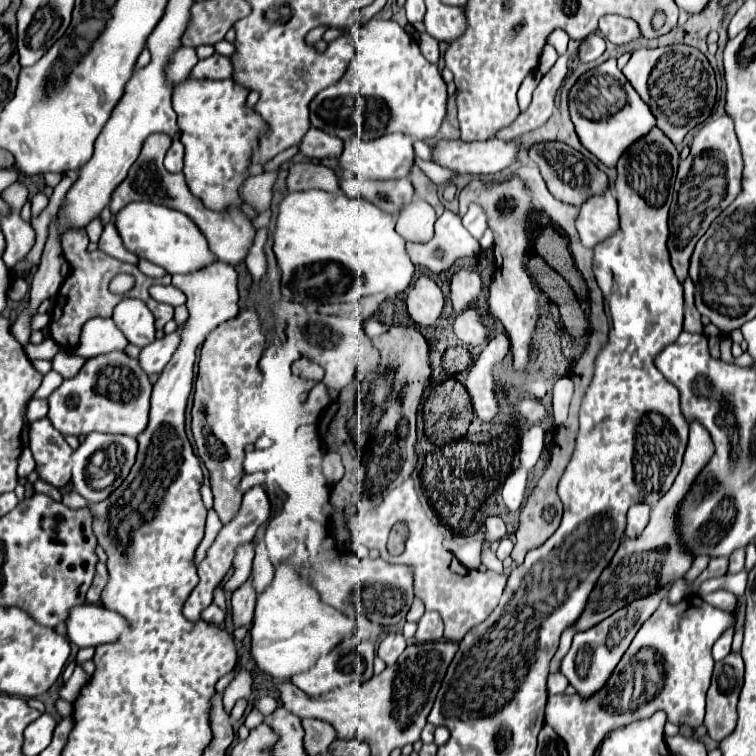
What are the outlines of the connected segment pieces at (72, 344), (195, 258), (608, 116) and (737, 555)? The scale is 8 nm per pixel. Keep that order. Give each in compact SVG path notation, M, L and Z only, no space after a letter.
M74 228L70 232L66 232L66 236L62 238L62 252L66 262L70 264L70 276L62 282L62 288L56 296L56 306L52 308L52 322L50 322L50 336L62 346L62 348L76 348L78 338L80 338L80 330L82 324L94 316L112 316L114 306L124 298L122 294L112 294L108 284L114 276L118 274L130 274L134 276L134 288L126 294L126 298L138 298L142 302L148 304L148 308L152 310L154 318L156 318L156 328L160 330L172 316L174 316L174 306L170 304L160 304L156 300L150 298L148 288L152 284L170 284L170 276L162 276L162 278L148 278L144 276L134 264L116 260L104 252L88 252L88 234L84 228Z
M132 202L126 208L122 208L114 216L114 220L124 240L124 246L136 256L162 266L168 274L190 274L218 260L214 252L210 252L208 242L202 236L200 228L178 210L158 206L152 202Z
M616 58L588 70L580 82L570 90L570 116L576 126L580 142L606 166L616 166L622 152L656 126L650 106L638 96L626 76L618 70Z
M740 548L736 550L732 556L730 556L730 566L728 566L728 572L730 574L738 574L744 570L744 558L746 558L746 552Z

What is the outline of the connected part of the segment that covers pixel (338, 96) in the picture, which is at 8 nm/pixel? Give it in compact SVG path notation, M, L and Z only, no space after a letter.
M372 18L366 24L358 24L350 28L348 34L354 34L356 54L350 60L344 76L336 84L322 90L310 102L312 126L338 138L358 136L362 140L374 140L378 136L392 132L402 132L416 140L434 138L446 118L448 92L446 92L446 82L442 80L436 64L430 64L422 56L418 42L396 20L382 20L382 18Z

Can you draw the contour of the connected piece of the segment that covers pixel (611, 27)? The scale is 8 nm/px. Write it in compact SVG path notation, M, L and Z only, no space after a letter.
M602 16L598 32L616 46L640 38L638 24L634 24L632 18L624 18L624 16Z

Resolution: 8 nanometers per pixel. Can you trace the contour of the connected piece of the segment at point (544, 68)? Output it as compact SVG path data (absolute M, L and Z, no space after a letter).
M546 44L546 46L542 48L542 56L540 56L540 66L538 66L538 70L540 70L542 74L546 74L546 72L554 66L556 60L558 60L558 54L556 54L554 46Z

